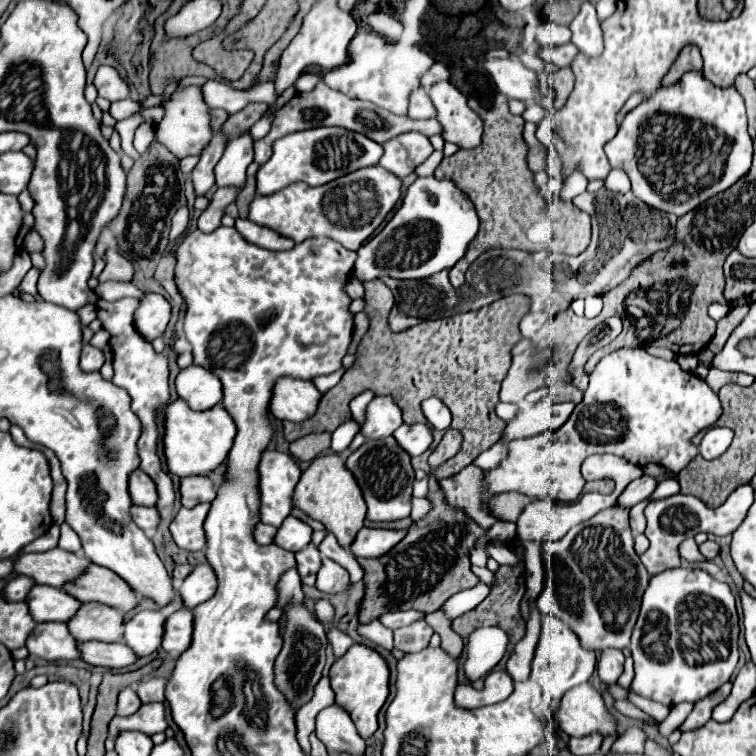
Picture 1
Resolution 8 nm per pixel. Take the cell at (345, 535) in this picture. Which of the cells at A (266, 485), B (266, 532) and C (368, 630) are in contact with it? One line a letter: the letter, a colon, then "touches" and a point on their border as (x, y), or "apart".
A: touches (294, 487)
B: apart
C: apart

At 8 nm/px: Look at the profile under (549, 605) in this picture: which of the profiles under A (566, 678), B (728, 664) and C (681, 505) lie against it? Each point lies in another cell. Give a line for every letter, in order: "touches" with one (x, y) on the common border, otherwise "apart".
A: touches (571, 629)
B: touches (639, 611)
C: touches (644, 567)

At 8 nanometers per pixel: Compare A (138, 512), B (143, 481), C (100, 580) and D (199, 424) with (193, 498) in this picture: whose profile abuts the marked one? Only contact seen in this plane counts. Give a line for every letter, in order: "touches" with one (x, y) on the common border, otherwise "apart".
A: apart
B: apart
C: apart
D: touches (193, 474)

